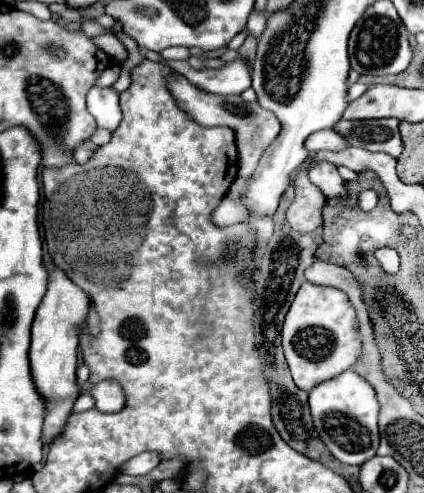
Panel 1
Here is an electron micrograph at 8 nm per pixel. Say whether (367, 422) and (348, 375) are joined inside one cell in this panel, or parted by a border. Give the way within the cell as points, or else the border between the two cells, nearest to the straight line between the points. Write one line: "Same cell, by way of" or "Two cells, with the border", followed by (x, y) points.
Same cell, by way of (372, 414)

